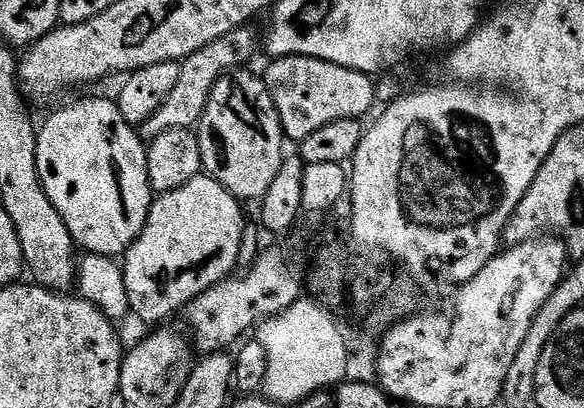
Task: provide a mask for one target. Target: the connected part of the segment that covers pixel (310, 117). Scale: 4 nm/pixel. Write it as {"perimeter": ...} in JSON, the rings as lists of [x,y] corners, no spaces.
{"perimeter":[[[293,54],[290,58],[275,58],[264,73],[266,87],[270,89],[276,112],[282,121],[282,132],[291,143],[306,139],[316,128],[332,124],[338,120],[338,69],[340,64],[325,62],[319,58],[309,58]]]}

